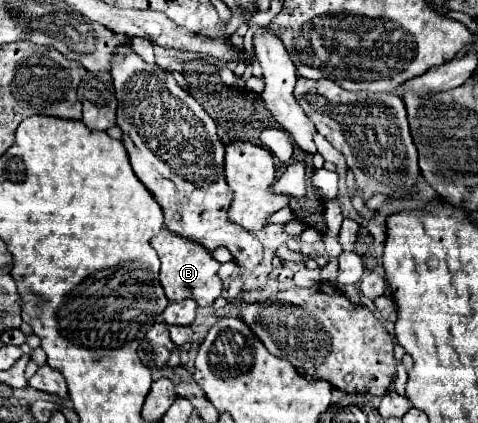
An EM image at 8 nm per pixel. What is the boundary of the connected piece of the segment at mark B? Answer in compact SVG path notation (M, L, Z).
M161 229L159 235L151 239L151 247L159 255L161 287L165 289L165 295L171 303L173 301L183 301L183 299L193 299L199 307L213 305L213 301L223 291L223 283L217 277L219 263L213 261L209 251L205 251L203 247L197 247L197 243L189 243L187 239L181 239L179 235L173 235L167 229Z

